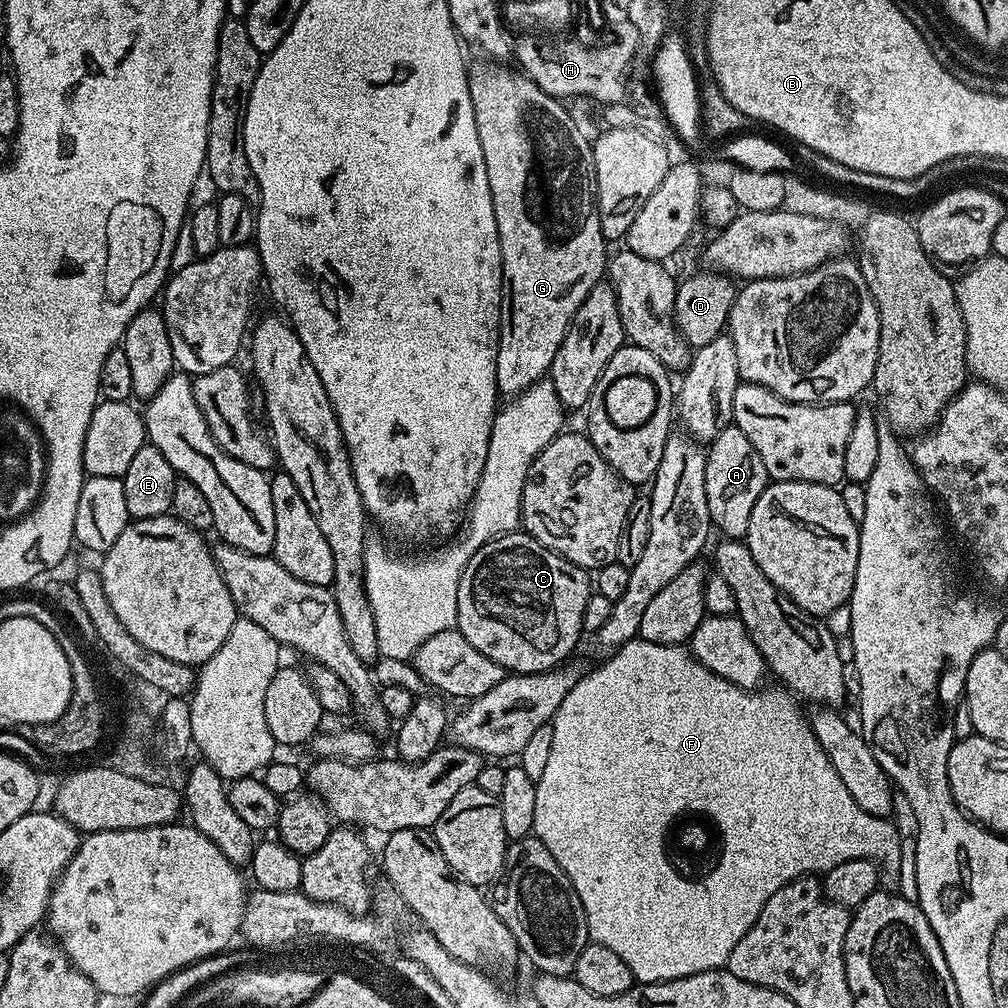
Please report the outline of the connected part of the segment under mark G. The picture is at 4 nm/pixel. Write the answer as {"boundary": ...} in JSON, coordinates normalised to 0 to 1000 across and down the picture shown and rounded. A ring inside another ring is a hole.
{"boundary":[[[486,60],[477,61],[465,64],[464,84],[474,137],[486,141],[480,148],[480,156],[486,165],[490,220],[494,224],[500,265],[492,387],[497,394],[507,395],[545,372],[550,351],[560,342],[573,304],[577,304],[581,292],[600,273],[601,239],[591,205],[585,135],[583,139],[553,96],[542,93],[519,71],[507,71],[503,64]]]}

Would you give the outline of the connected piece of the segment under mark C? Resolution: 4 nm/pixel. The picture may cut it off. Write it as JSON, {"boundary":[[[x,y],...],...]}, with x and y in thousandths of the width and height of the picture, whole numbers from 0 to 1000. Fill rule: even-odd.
{"boundary":[[[519,526],[503,528],[501,532],[495,532],[478,541],[478,543],[469,550],[466,554],[466,558],[460,563],[458,573],[454,577],[452,623],[460,630],[462,637],[466,637],[466,641],[470,641],[470,645],[478,645],[478,649],[482,649],[482,653],[486,653],[494,661],[498,661],[501,668],[525,671],[531,667],[544,667],[547,663],[559,660],[561,656],[566,652],[563,650],[570,645],[571,638],[574,637],[575,631],[577,632],[577,628],[579,627],[577,609],[581,609],[581,597],[585,597],[585,593],[588,589],[589,575],[585,570],[584,564],[573,562],[562,554],[558,554],[550,546],[538,542],[538,538],[534,538],[529,532],[524,531],[524,529]]]}

